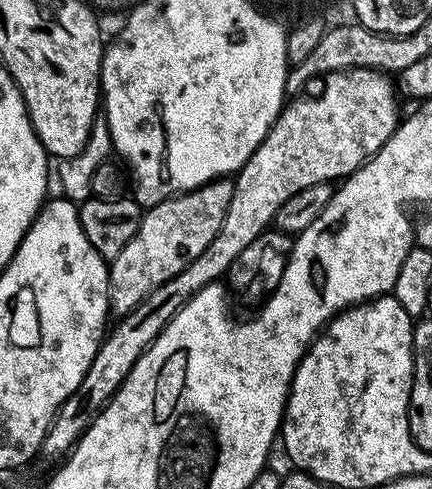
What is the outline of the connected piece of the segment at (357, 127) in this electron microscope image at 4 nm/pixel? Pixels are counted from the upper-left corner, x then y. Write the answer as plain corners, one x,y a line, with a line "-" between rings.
367,68
334,70
324,79
324,82
325,87
322,88
318,98
297,96
294,97
297,99
293,103
290,101
282,109
269,129
269,135
259,144
259,148
247,160
247,164
243,164
243,168
237,171
233,182
231,204
227,208
223,228
219,228
215,240
211,240
211,244
203,248
203,256
199,256
183,272
179,272
179,276
155,288
155,292
147,295
131,313
124,315
118,321
121,323
114,330
112,327
106,333
95,360
91,360
91,368
87,368
87,376
79,380
79,388
75,388
75,392
71,392
71,396
67,396
65,403
57,410
56,418
49,426
49,431
45,433
44,440
41,441
42,455
46,454
49,458
61,460
72,451
78,440
85,434
85,429
93,423
101,409
124,384
125,377
131,372
131,368
135,368
139,356
143,356
147,347
157,339
159,332
172,320
175,312
179,312
179,308
191,301
200,290
207,288
207,284
224,279
228,275
235,256
239,256
239,252
243,252
243,248
247,248
251,240
255,240
260,234
270,229
279,208
283,208
283,204
287,204
287,200
295,196
295,192
303,192
303,188
311,188
311,184
324,182
333,184
338,180
348,178
370,158
376,156
379,148
383,148
383,144
387,144
389,137
397,131
399,125
397,96
399,97
399,94
395,89
394,79
388,73

